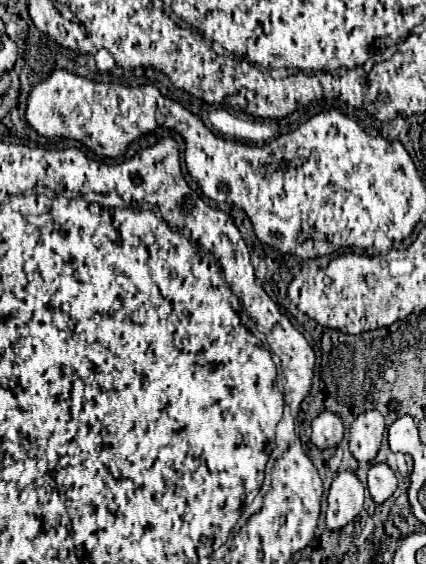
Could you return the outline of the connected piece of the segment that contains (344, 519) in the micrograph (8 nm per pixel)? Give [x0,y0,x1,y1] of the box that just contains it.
[326,470,364,532]

